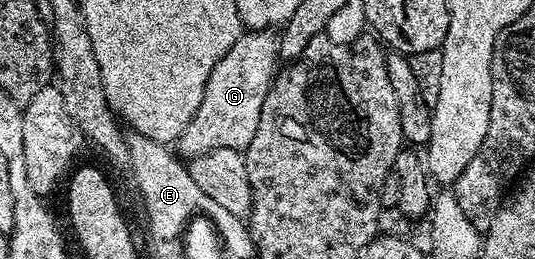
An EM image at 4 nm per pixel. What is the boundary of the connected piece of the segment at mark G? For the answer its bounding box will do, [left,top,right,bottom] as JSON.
[176,31,279,160]

